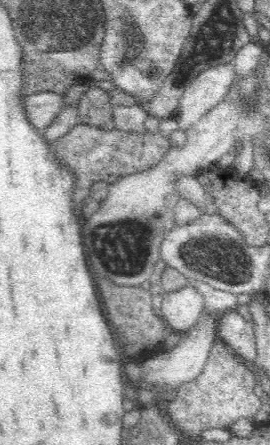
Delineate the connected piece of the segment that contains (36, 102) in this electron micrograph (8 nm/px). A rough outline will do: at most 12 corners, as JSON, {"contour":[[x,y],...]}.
{"contour":[[55,91],[27,95],[27,117],[35,129],[51,127],[65,95]]}

